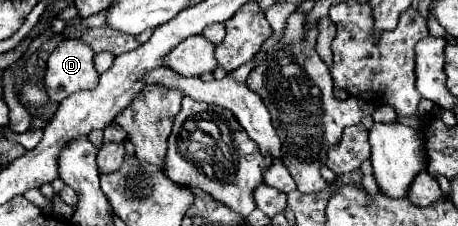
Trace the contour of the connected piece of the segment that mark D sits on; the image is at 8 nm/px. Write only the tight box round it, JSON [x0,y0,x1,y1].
[44,39,98,103]

